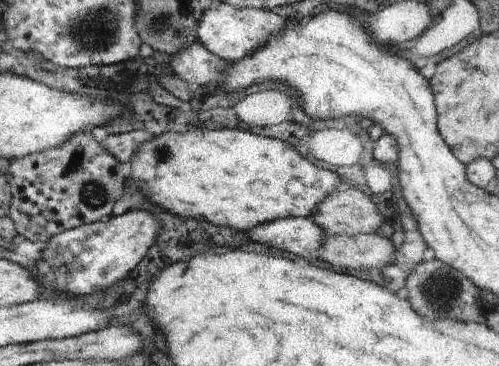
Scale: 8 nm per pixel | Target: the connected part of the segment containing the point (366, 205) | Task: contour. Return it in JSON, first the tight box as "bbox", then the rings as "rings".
{"bbox":[312,188,382,235],"rings":[[[355,188],[335,191],[317,205],[312,219],[327,235],[374,234],[382,224],[378,206]]]}

